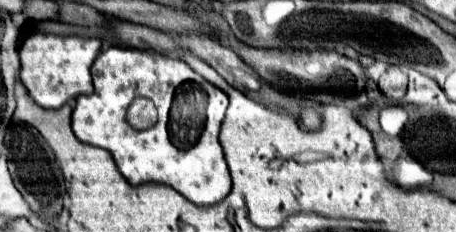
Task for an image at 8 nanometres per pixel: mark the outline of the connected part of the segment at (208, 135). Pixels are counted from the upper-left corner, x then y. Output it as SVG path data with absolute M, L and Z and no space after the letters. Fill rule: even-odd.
M122 47L100 51L92 65L92 83L94 95L88 99L90 103L80 109L80 117L84 119L74 121L72 111L72 131L78 141L110 151L118 171L130 185L170 185L200 207L220 203L230 193L232 181L218 143L228 97L220 93L220 89L214 87L214 95L222 95L222 109L216 107L216 111L208 111L206 121L206 109L212 99L206 91L204 103L204 77L180 59ZM134 97L148 97L158 109L158 121L148 131L136 131L126 121L126 109ZM202 133L204 143L198 143Z

